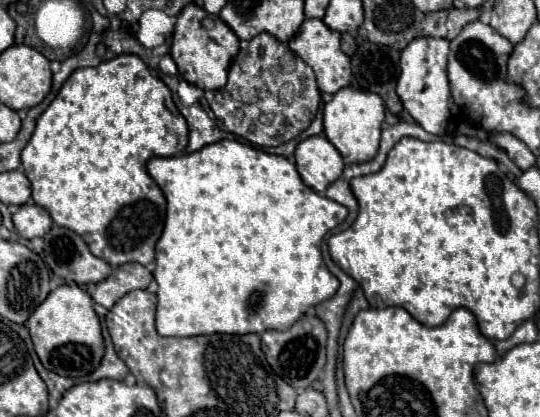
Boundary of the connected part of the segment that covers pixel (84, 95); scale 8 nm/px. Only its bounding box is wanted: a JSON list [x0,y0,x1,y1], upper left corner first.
[22,56,188,266]

